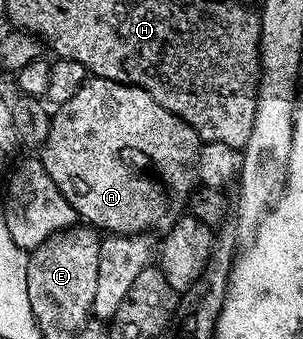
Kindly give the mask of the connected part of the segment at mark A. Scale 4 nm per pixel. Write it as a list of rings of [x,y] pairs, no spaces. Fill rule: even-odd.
[[[91,76],[69,102],[54,109],[41,159],[45,174],[49,174],[57,190],[65,194],[80,221],[107,234],[133,236],[146,233],[146,228],[155,228],[158,224],[160,229],[166,230],[184,211],[197,184],[195,171],[200,143],[199,135],[180,116],[165,110],[165,106],[145,90]]]

